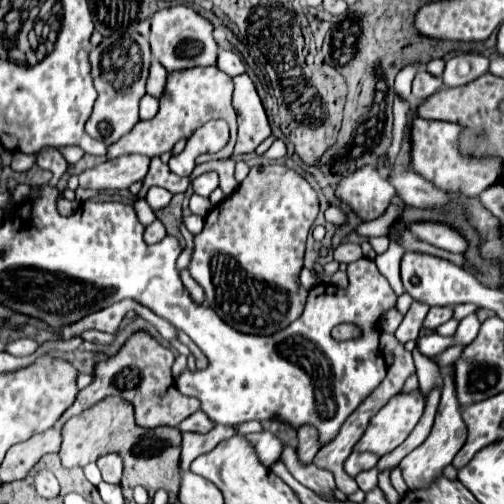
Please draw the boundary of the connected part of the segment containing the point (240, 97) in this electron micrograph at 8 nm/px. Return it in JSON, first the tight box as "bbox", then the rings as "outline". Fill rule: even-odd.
{"bbox":[233,74,271,154],"outline":[[[241,74],[235,76],[233,82],[235,82],[233,106],[237,110],[237,124],[239,124],[235,154],[249,154],[255,152],[255,148],[265,138],[271,136],[271,126],[251,78],[247,74]]]}

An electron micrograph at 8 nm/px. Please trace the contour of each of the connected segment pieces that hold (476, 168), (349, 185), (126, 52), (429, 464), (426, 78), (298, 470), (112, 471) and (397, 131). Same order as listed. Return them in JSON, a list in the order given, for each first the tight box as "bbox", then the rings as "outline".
[{"bbox":[411,118,503,196],"outline":[[[417,118],[413,120],[411,128],[411,138],[413,138],[413,170],[437,184],[443,190],[459,190],[467,196],[479,196],[487,186],[495,184],[499,180],[499,170],[503,170],[503,162],[499,158],[469,158],[461,156],[457,148],[457,136],[459,136],[459,126],[451,122],[437,122],[437,120],[423,120]]]},{"bbox":[337,166,393,220],"outline":[[[371,166],[347,174],[337,188],[337,196],[363,220],[381,216],[387,210],[393,194],[393,186]]]},{"bbox":[85,28,153,144],"outline":[[[133,28],[103,38],[103,42],[91,50],[91,76],[99,92],[93,112],[85,124],[85,132],[91,138],[113,144],[139,122],[139,100],[141,96],[145,96],[145,82],[149,76],[151,60],[153,58],[149,50],[149,40]]]},{"bbox":[399,366,467,490],"outline":[[[453,366],[445,372],[443,376],[443,394],[441,394],[441,404],[439,404],[439,410],[437,410],[437,416],[435,416],[435,424],[433,424],[433,430],[431,434],[427,436],[425,444],[421,444],[419,448],[415,448],[411,454],[407,454],[399,468],[403,472],[403,478],[407,482],[407,486],[411,490],[419,490],[419,488],[427,488],[431,484],[433,478],[437,478],[443,468],[447,464],[451,464],[453,456],[459,452],[459,448],[465,444],[467,440],[467,428],[465,428],[465,422],[461,418],[461,406],[457,402],[457,396],[455,396],[455,374],[453,374]]]},{"bbox":[413,70,443,100],"outline":[[[419,70],[415,80],[413,80],[413,98],[415,100],[425,100],[431,94],[435,94],[435,90],[439,90],[443,86],[441,78],[431,76],[427,70]]]},{"bbox":[283,446,335,498],"outline":[[[285,446],[285,452],[283,452],[283,464],[289,468],[289,472],[301,482],[305,484],[307,488],[315,490],[317,494],[325,496],[325,498],[335,498],[335,480],[333,480],[333,474],[329,470],[323,470],[323,468],[317,468],[315,464],[311,466],[305,466],[297,460],[297,454],[293,448]]]},{"bbox":[97,454,123,484],"outline":[[[119,454],[101,456],[101,458],[97,460],[97,466],[101,468],[102,479],[107,482],[107,484],[119,484],[119,482],[121,482],[123,462]]]},{"bbox":[388,98,409,165],"outline":[[[395,98],[395,104],[393,104],[394,122],[392,143],[388,152],[389,165],[395,163],[396,155],[401,148],[404,130],[407,124],[407,110],[409,110],[409,104],[407,102],[401,102],[399,98]]]}]

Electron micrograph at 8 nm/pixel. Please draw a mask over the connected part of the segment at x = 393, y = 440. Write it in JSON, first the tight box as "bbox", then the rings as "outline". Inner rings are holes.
{"bbox":[353,390,425,456],"outline":[[[413,390],[409,394],[397,394],[389,404],[381,408],[381,414],[375,414],[361,440],[353,451],[372,452],[377,456],[385,456],[395,450],[415,428],[425,408],[425,396],[421,390]]]}

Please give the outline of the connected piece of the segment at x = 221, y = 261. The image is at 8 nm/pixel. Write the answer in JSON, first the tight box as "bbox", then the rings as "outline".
{"bbox":[189,164,319,336],"outline":[[[269,164],[253,166],[249,176],[239,184],[237,192],[227,196],[207,214],[203,232],[195,236],[195,252],[189,272],[201,284],[207,304],[223,322],[243,334],[271,336],[301,316],[307,290],[301,284],[297,288],[297,278],[303,270],[305,242],[317,212],[319,198],[311,184],[293,168],[283,164]]]}

